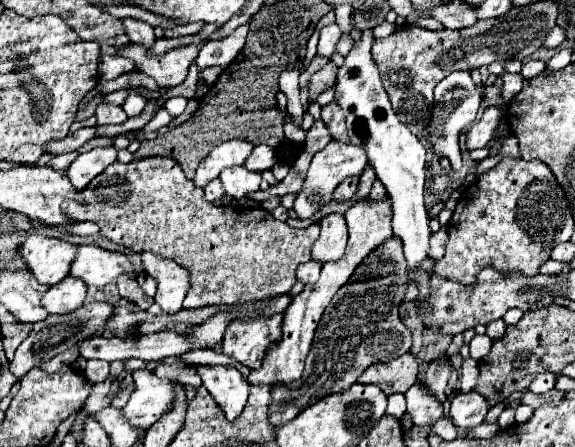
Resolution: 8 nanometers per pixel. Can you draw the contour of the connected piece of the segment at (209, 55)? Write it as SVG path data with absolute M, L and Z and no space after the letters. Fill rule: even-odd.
M248 23L242 25L242 27L238 27L232 35L220 39L220 41L204 41L202 47L200 47L200 51L198 51L198 57L196 57L198 80L208 87L207 83L200 77L202 69L210 67L210 65L226 67L242 51L246 35L248 35Z

